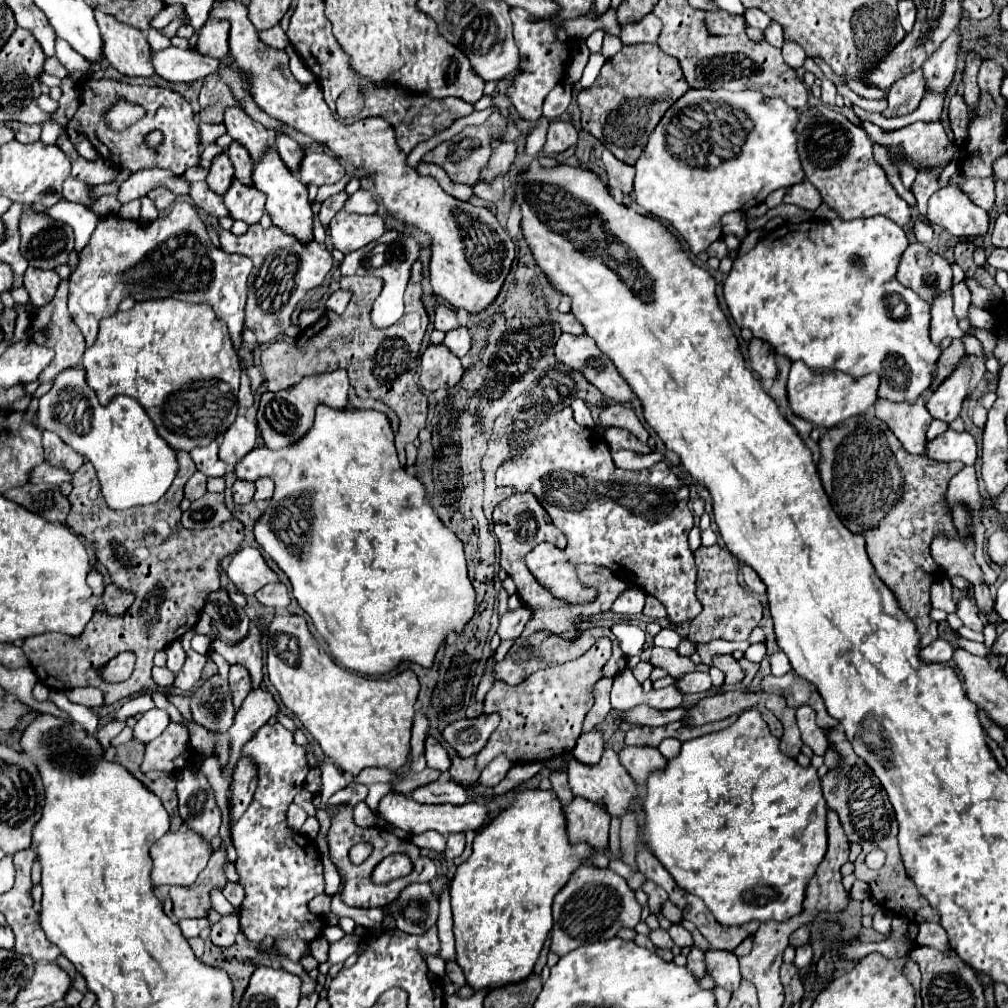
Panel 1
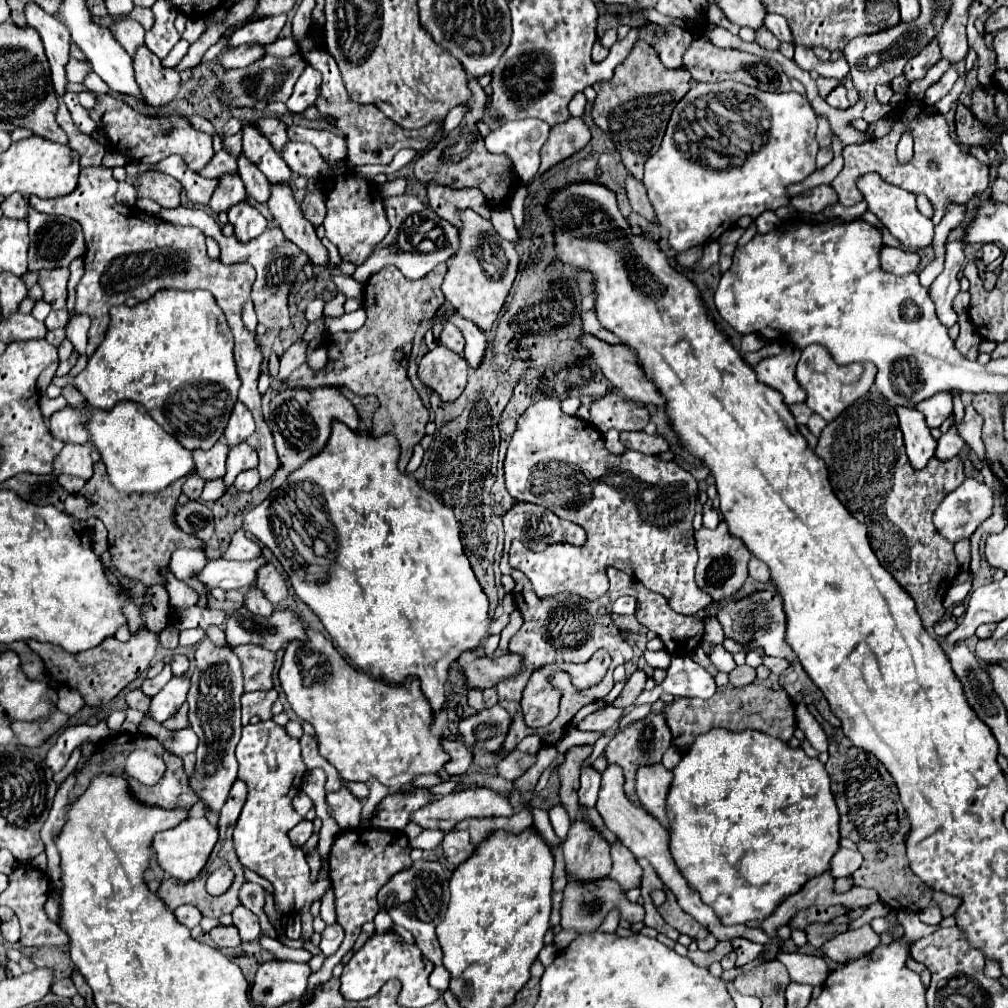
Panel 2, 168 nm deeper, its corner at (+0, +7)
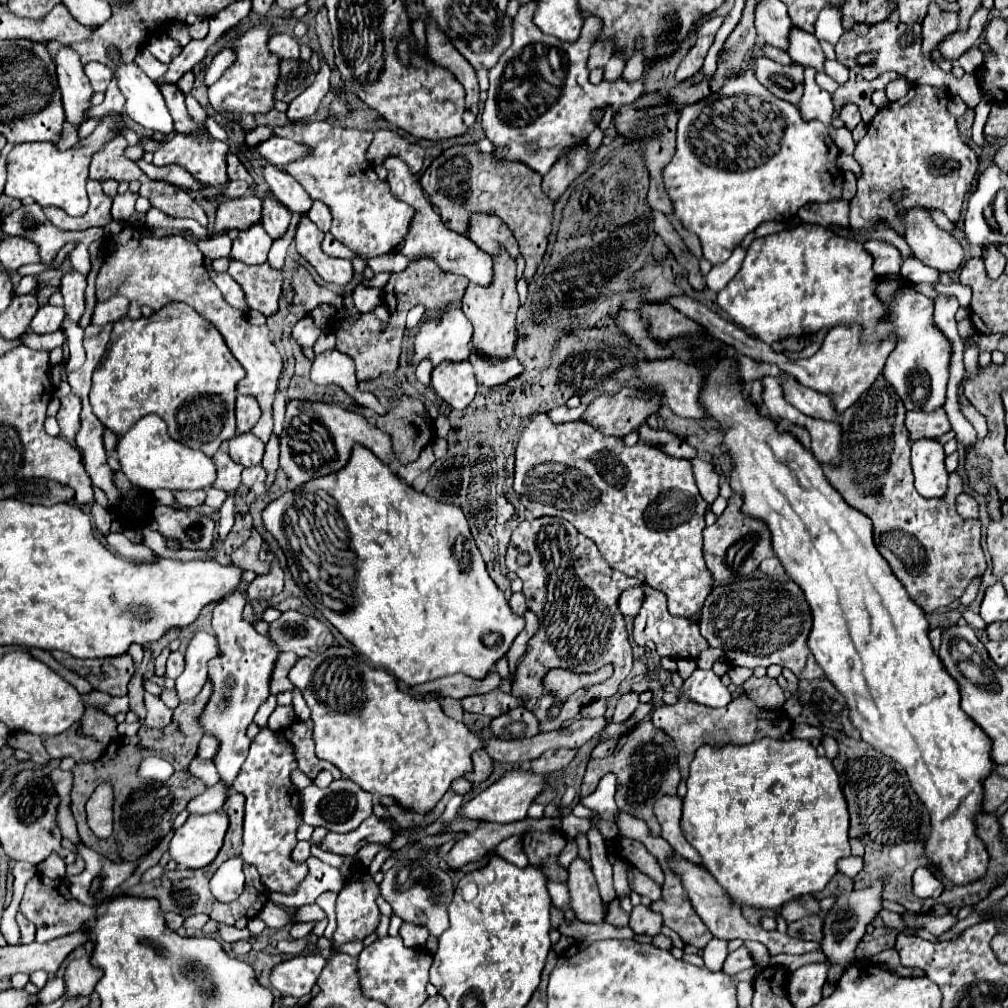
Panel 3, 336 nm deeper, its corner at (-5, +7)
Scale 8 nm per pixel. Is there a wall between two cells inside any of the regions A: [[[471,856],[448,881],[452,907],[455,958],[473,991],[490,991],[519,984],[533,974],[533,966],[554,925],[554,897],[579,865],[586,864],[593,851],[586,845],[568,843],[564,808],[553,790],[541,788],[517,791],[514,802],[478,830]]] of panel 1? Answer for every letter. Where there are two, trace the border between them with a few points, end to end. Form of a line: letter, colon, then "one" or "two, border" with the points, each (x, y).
A: one

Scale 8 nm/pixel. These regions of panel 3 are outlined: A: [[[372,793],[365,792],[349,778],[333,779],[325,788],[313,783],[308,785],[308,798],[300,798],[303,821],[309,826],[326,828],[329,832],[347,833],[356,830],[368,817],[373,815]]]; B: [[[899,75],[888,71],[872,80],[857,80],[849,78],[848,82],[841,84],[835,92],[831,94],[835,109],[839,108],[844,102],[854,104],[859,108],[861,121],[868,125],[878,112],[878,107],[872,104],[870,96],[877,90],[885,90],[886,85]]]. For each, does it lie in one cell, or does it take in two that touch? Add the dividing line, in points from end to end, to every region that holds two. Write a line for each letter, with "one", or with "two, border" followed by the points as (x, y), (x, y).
A: one
B: one

